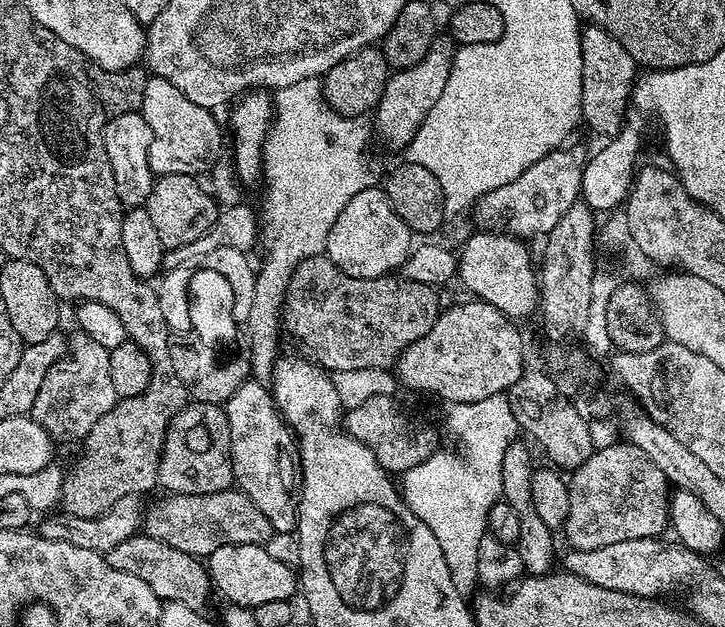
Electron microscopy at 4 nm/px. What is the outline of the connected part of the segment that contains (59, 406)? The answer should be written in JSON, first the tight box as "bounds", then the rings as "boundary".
{"bounds":[30,330,118,442],"boundary":[[[76,330],[73,333],[73,336],[67,337],[67,356],[50,366],[50,374],[46,374],[42,390],[38,390],[38,398],[34,398],[30,413],[32,419],[37,420],[56,442],[82,441],[98,418],[111,410],[118,401],[110,379],[109,348],[94,342],[94,338],[84,332]]]}

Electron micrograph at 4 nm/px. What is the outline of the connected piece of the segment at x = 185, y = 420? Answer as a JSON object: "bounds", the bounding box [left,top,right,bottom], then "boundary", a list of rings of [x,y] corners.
{"bounds":[159,402,233,496],"boundary":[[[192,402],[169,420],[160,454],[159,487],[168,494],[193,496],[227,492],[233,487],[227,411],[218,404]]]}

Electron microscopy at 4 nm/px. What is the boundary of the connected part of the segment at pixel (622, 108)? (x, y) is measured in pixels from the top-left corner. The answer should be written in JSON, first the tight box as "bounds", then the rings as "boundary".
{"bounds":[581,26,638,138],"boundary":[[[588,26],[581,31],[582,46],[582,106],[583,123],[589,124],[598,135],[611,138],[620,133],[630,111],[632,85],[638,79],[638,65],[626,46],[604,28]]]}

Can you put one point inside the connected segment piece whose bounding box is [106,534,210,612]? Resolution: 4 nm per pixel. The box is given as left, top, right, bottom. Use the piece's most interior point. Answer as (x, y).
(178, 578)

